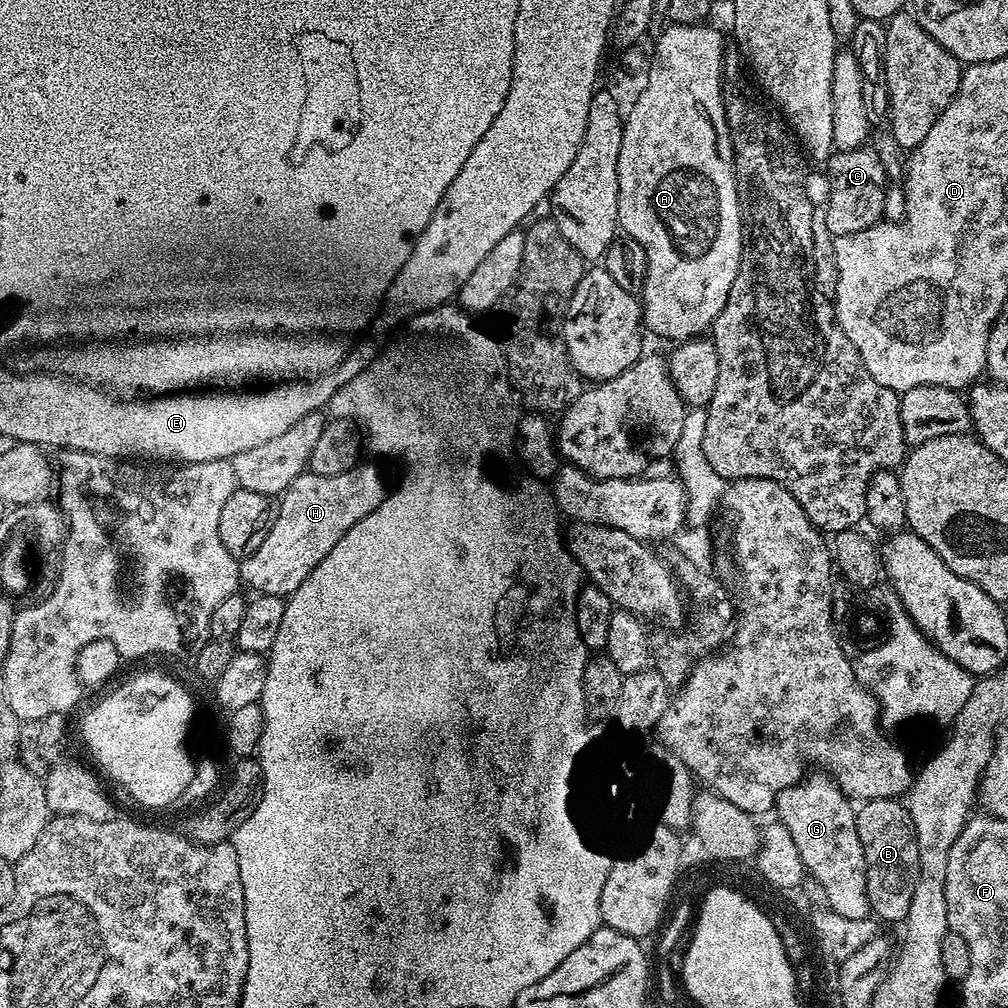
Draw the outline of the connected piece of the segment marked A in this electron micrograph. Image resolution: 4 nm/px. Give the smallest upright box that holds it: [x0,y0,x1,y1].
[618,22,746,342]

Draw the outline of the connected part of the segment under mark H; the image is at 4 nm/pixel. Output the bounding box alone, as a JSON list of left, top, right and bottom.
[239,462,386,596]

